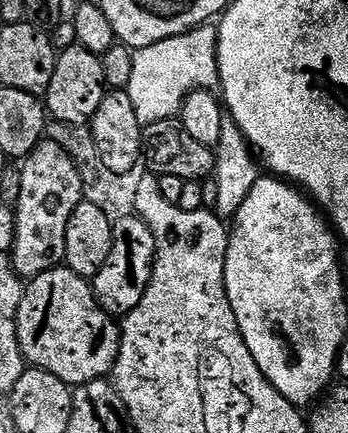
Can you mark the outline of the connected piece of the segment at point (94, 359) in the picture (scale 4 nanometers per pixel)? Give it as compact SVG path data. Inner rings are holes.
M80 278L60 282L48 298L48 315L40 330L32 326L32 310L24 304L19 313L23 356L33 367L49 370L69 384L83 384L109 375L116 363L121 327L97 305L91 285Z

